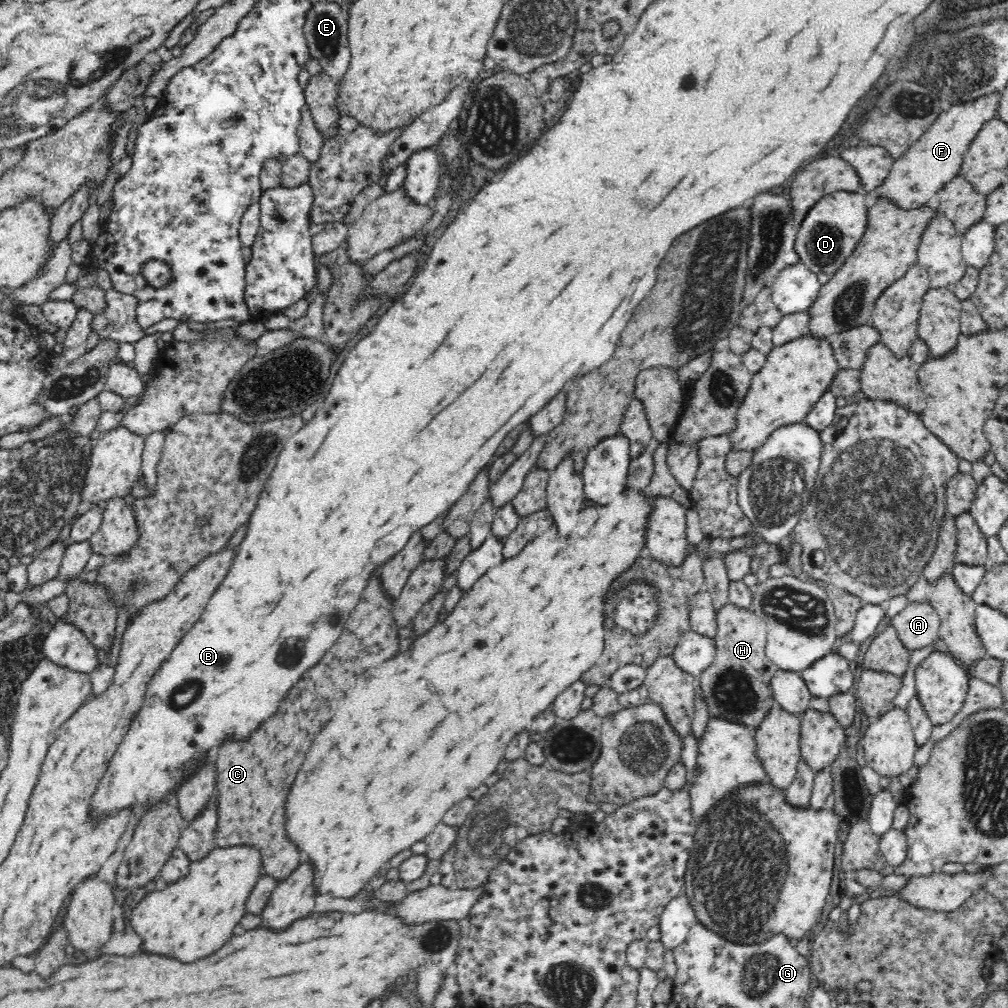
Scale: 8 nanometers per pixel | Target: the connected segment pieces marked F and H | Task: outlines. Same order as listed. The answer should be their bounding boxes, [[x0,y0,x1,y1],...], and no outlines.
[[875,91,1003,210],[697,602,779,727]]

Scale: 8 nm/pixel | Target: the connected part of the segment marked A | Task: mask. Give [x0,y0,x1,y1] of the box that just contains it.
[890,602,941,651]

